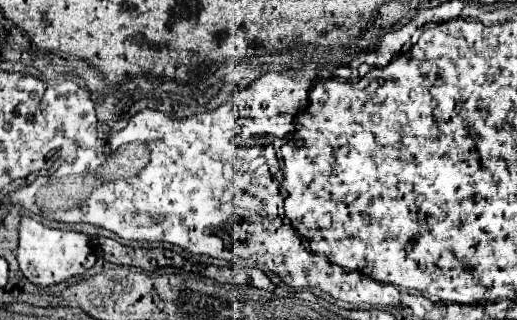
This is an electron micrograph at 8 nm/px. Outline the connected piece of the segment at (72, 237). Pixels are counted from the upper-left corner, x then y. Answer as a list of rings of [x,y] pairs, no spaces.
[[[27,215],[21,219],[17,261],[19,261],[19,269],[31,283],[45,287],[45,285],[67,281],[73,275],[83,275],[91,265],[95,265],[95,259],[97,257],[93,253],[89,235],[59,229],[59,227],[49,227]]]

